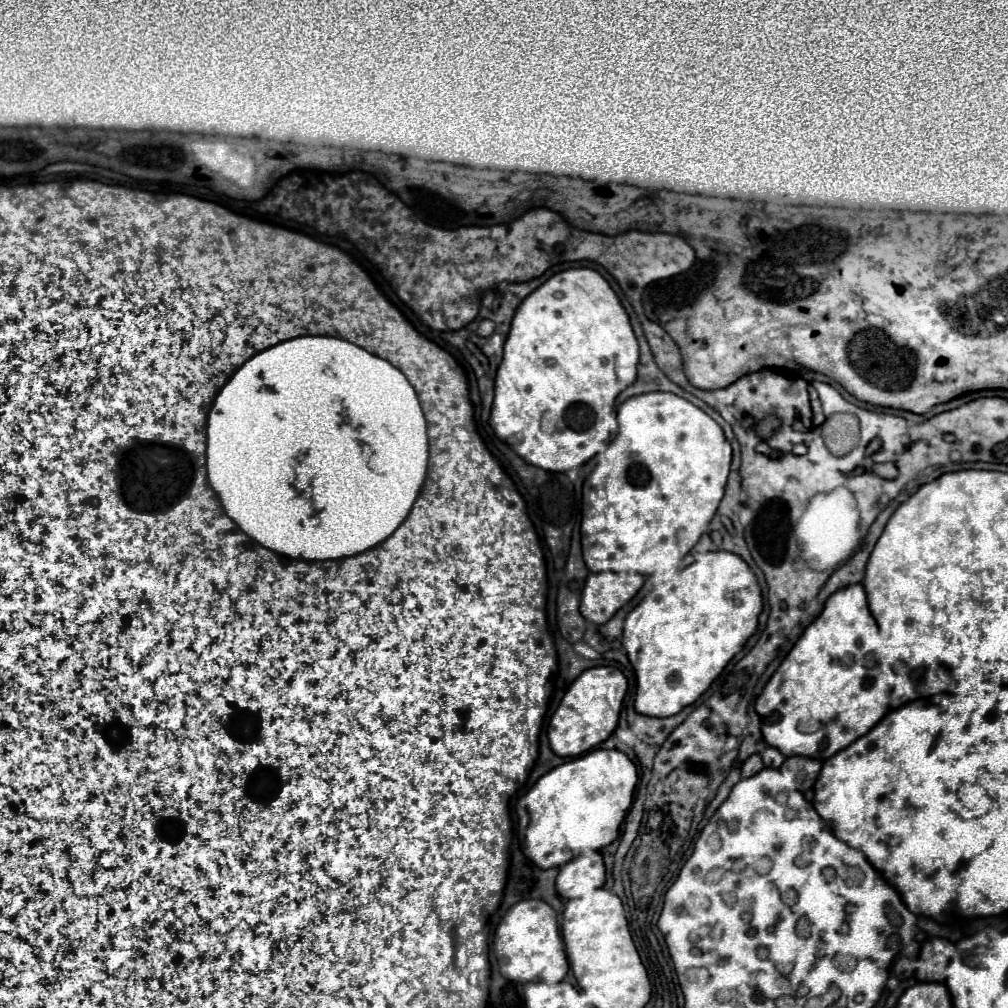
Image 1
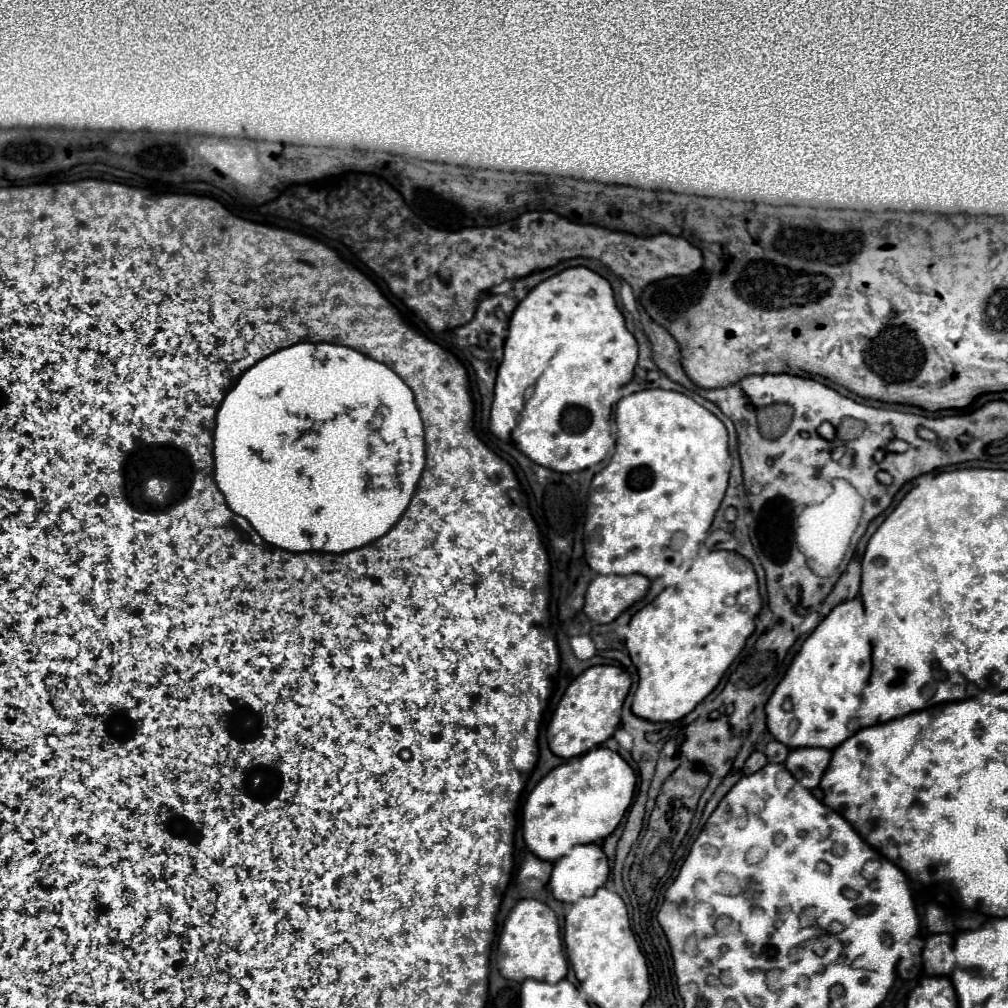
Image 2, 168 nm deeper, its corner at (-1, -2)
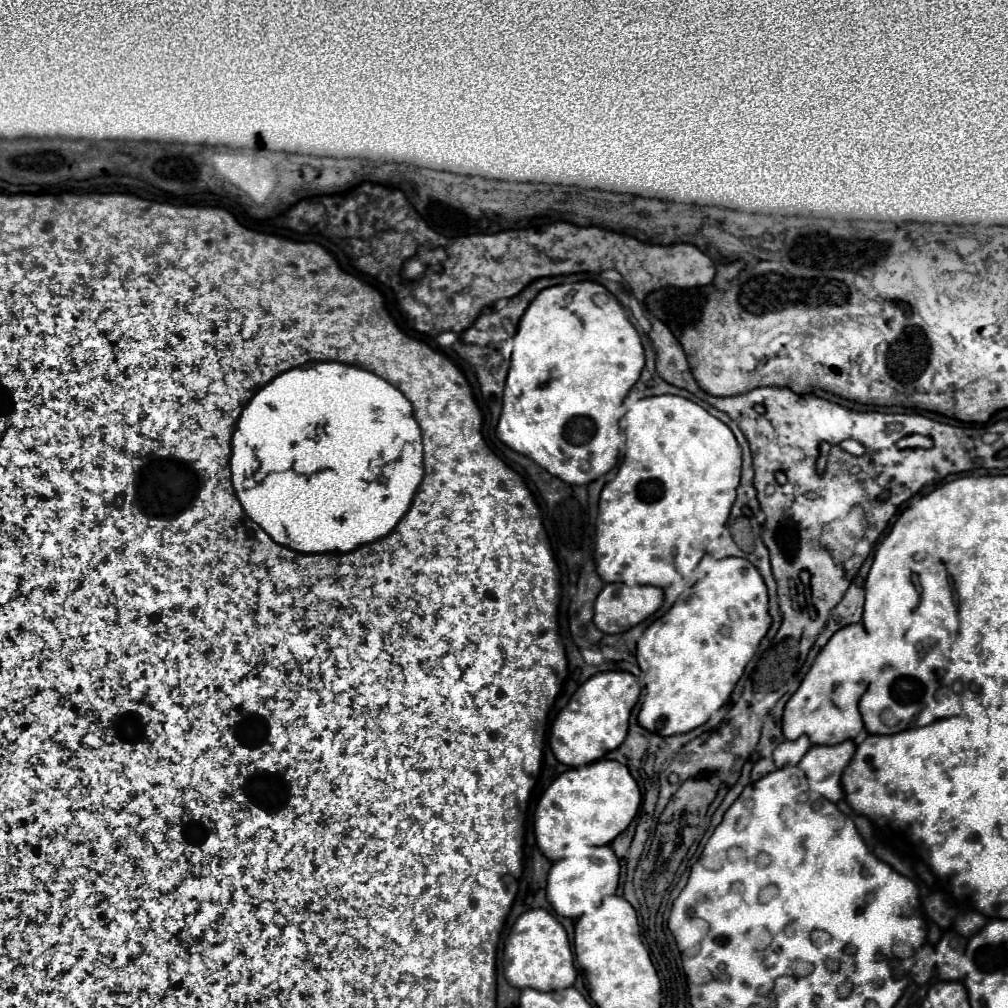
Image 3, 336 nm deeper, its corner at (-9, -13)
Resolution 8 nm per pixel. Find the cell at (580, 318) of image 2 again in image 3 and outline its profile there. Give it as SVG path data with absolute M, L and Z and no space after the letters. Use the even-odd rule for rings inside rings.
M589 280L551 286L539 292L529 304L513 336L511 368L505 382L497 438L563 482L589 484L617 464L619 448L625 442L621 418L637 400L643 399L629 398L627 392L639 380L643 366L645 354L639 334L605 286Z

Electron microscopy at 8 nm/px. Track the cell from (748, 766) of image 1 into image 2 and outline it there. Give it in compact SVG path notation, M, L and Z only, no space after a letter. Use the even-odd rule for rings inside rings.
M755 751L755 753L751 753L749 759L745 761L745 765L743 765L743 773L745 773L745 775L751 775L751 773L759 771L759 769L765 767L765 765L767 765L767 757L765 757L761 751Z

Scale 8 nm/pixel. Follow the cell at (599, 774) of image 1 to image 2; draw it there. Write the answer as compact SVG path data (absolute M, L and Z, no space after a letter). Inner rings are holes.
M597 747L591 749L585 755L579 755L559 767L555 767L553 771L549 771L531 791L531 795L525 801L523 807L523 837L527 847L545 861L555 861L563 855L567 855L569 847L577 845L577 843L601 843L607 835L611 835L615 831L615 827L619 825L619 821L623 819L627 807L633 803L637 785L637 777L635 772L627 761L607 749L607 747Z

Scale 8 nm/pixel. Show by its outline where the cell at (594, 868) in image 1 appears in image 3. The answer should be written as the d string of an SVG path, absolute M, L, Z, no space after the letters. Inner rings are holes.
M609 846L593 848L587 858L565 858L551 866L547 878L547 900L559 916L579 918L601 904L605 896L615 894L619 884L619 860Z

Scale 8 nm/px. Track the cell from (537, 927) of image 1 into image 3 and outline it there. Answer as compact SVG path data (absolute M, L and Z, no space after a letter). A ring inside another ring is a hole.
M543 908L527 910L513 924L511 934L505 940L503 950L503 968L507 982L515 988L535 988L541 992L571 988L575 982L573 952L565 928Z

